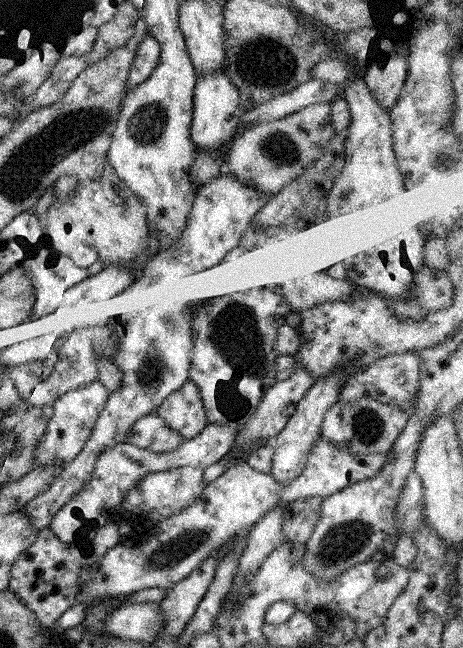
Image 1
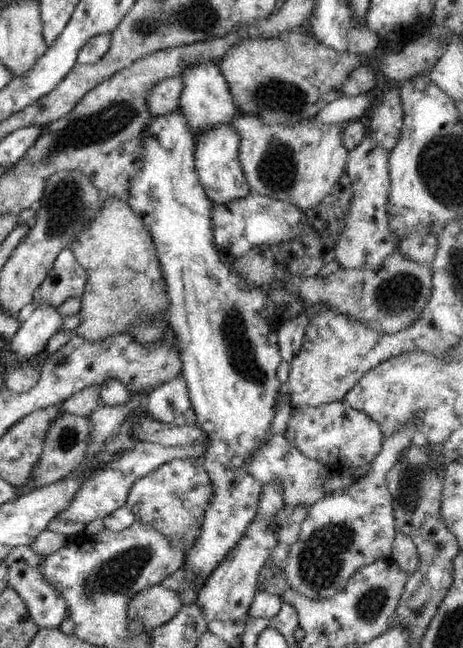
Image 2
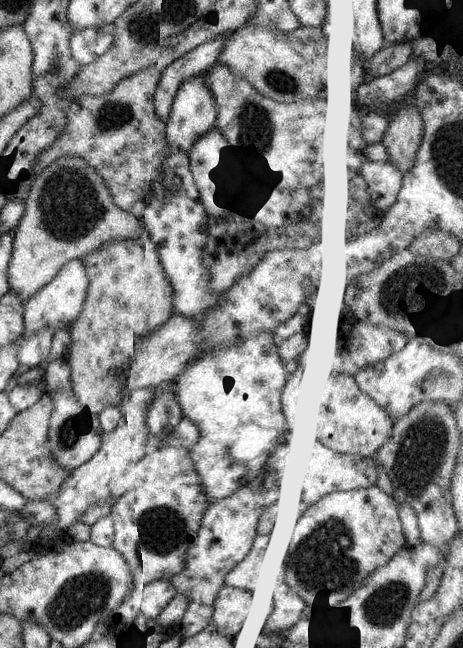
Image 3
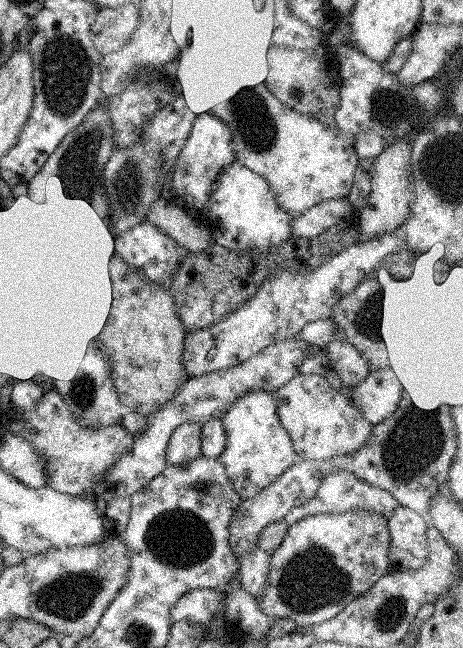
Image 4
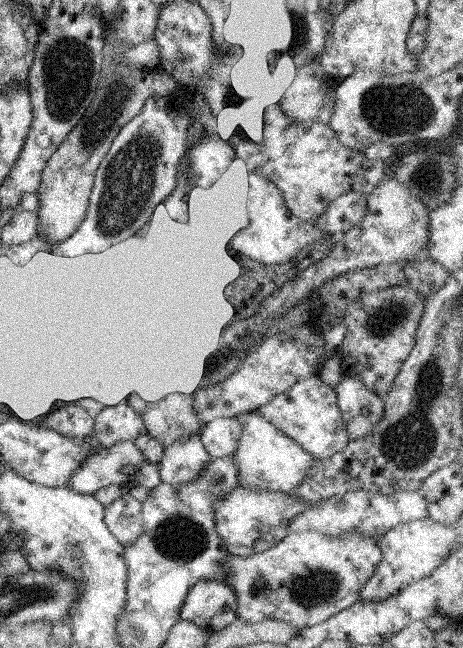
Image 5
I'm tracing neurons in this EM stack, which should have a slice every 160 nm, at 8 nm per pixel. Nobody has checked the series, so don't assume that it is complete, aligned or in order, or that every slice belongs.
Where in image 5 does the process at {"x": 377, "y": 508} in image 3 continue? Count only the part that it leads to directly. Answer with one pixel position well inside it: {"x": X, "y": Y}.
{"x": 307, "y": 578}

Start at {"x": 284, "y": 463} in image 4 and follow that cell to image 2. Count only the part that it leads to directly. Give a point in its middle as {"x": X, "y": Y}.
{"x": 230, "y": 353}

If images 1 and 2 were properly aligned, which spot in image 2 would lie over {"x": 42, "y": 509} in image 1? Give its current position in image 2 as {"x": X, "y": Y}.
{"x": 34, "y": 508}

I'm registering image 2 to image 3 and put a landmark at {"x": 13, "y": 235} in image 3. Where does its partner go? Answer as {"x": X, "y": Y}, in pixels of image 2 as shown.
{"x": 16, "y": 230}

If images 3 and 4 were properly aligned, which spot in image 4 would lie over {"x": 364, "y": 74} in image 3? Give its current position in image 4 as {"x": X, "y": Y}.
{"x": 353, "y": 82}

